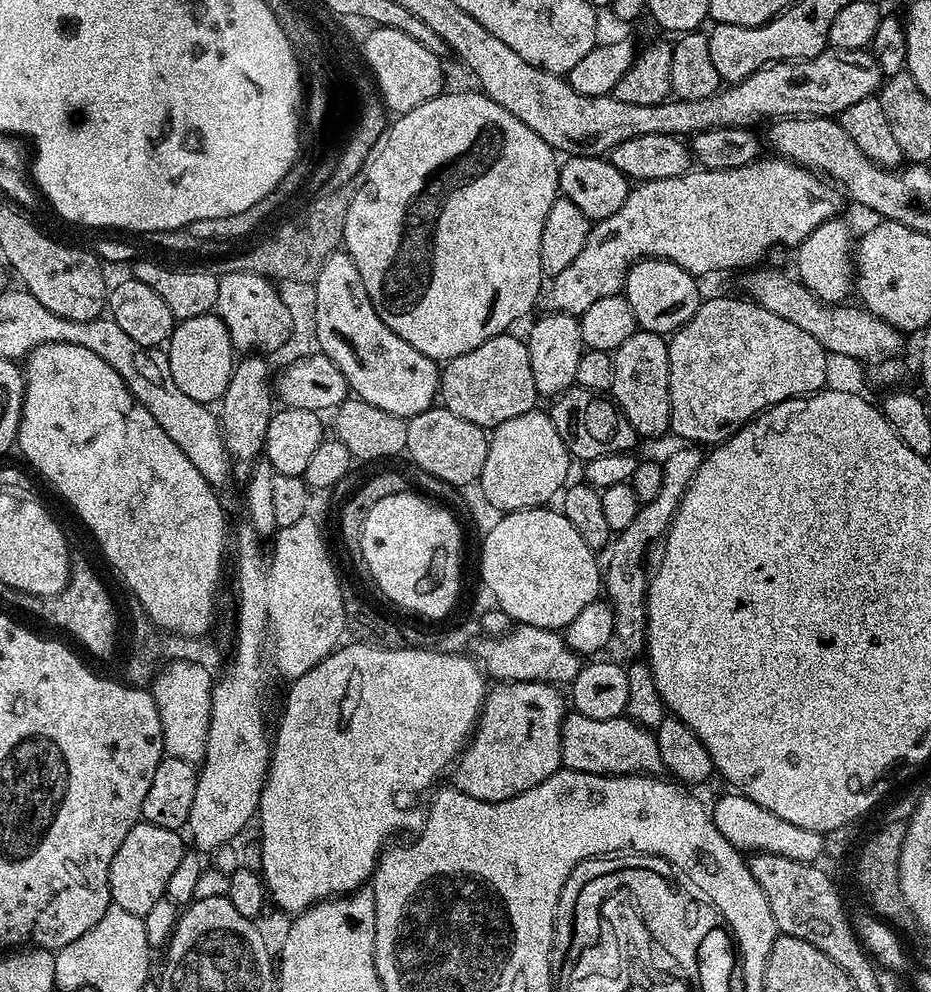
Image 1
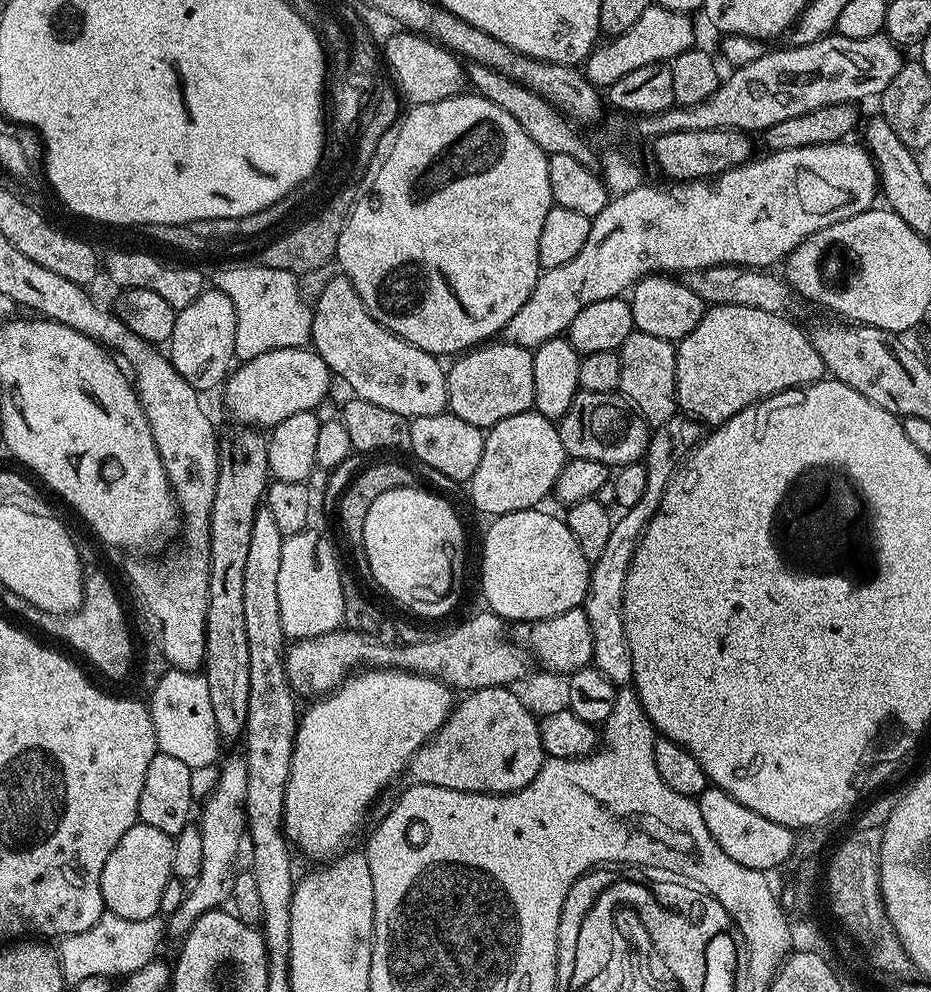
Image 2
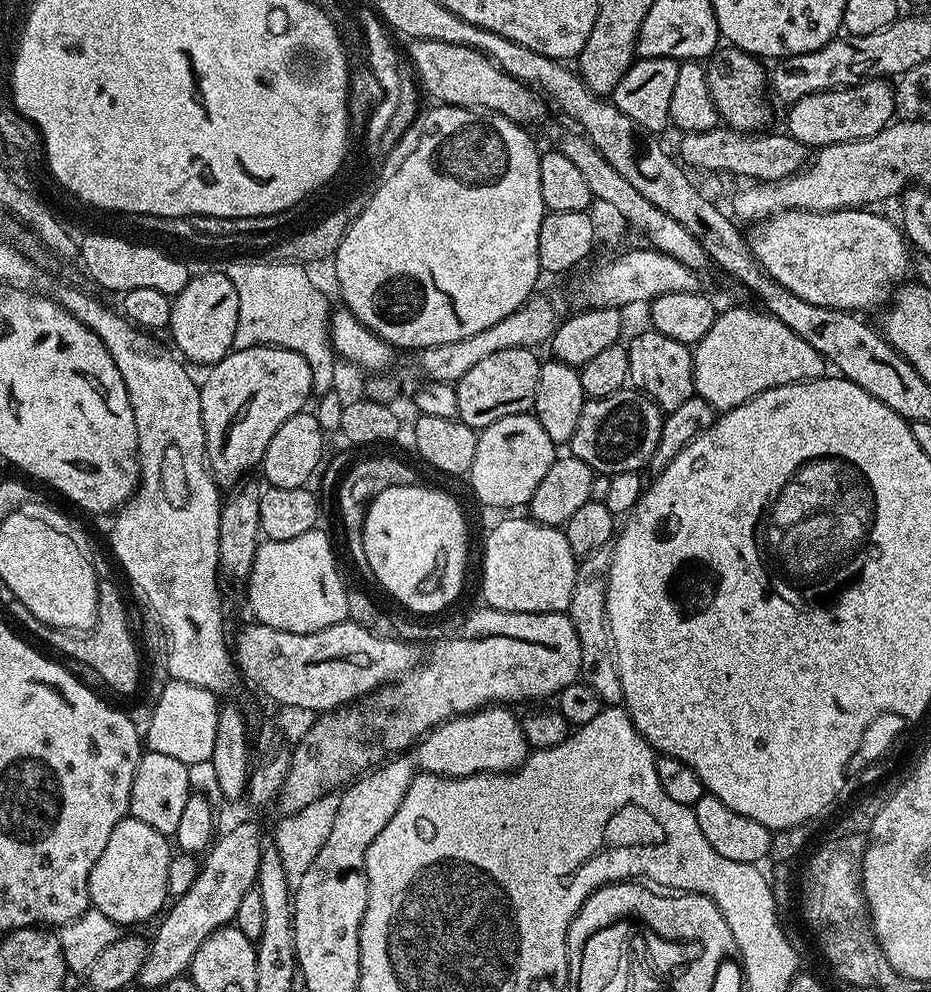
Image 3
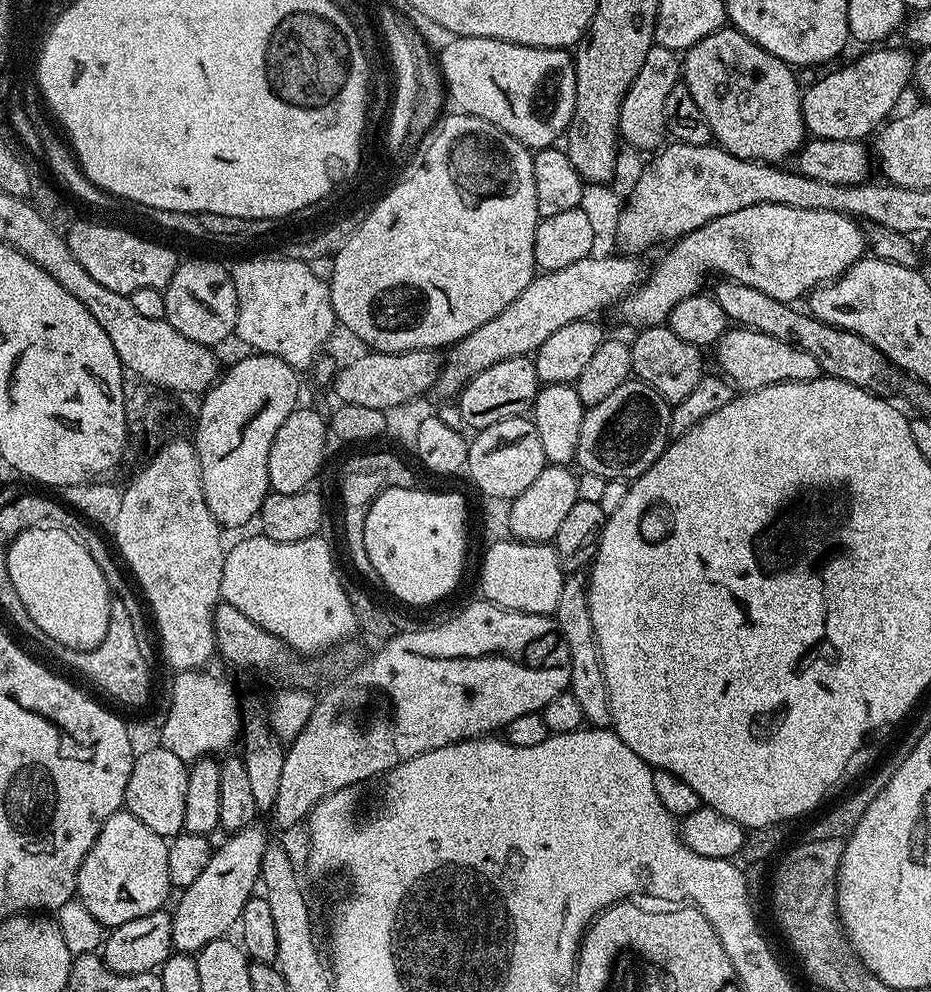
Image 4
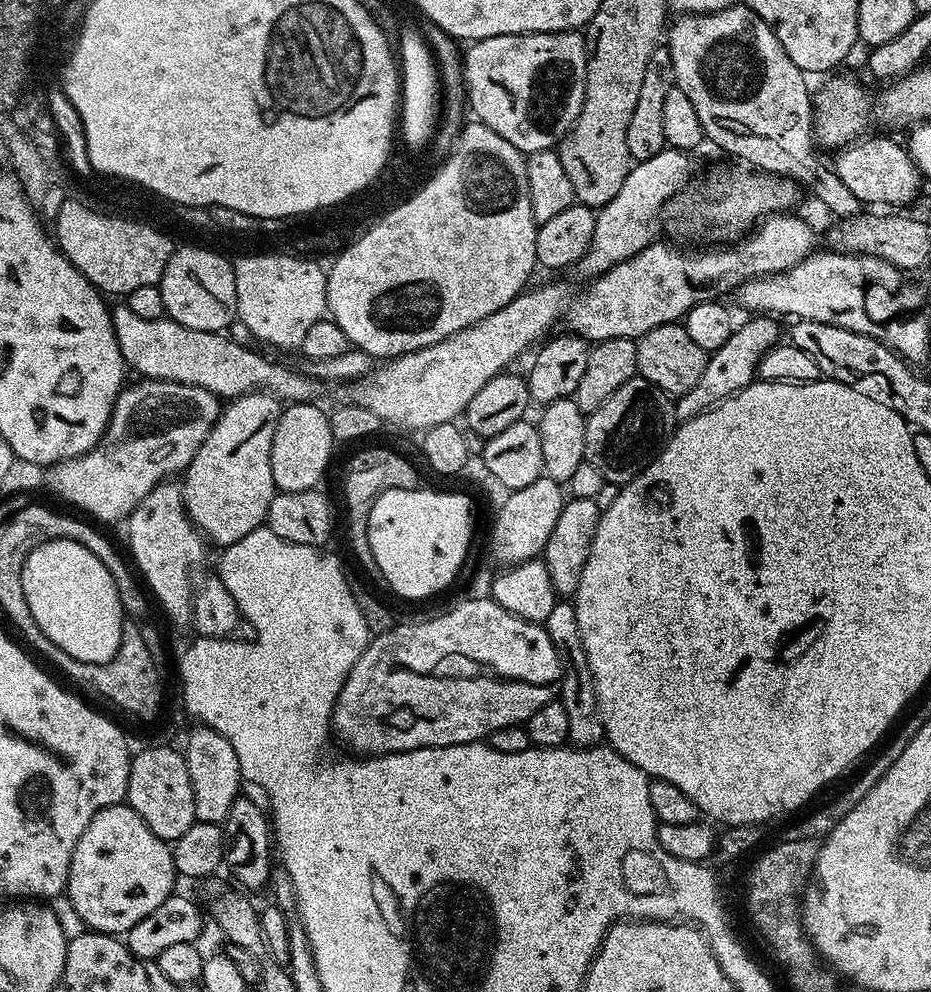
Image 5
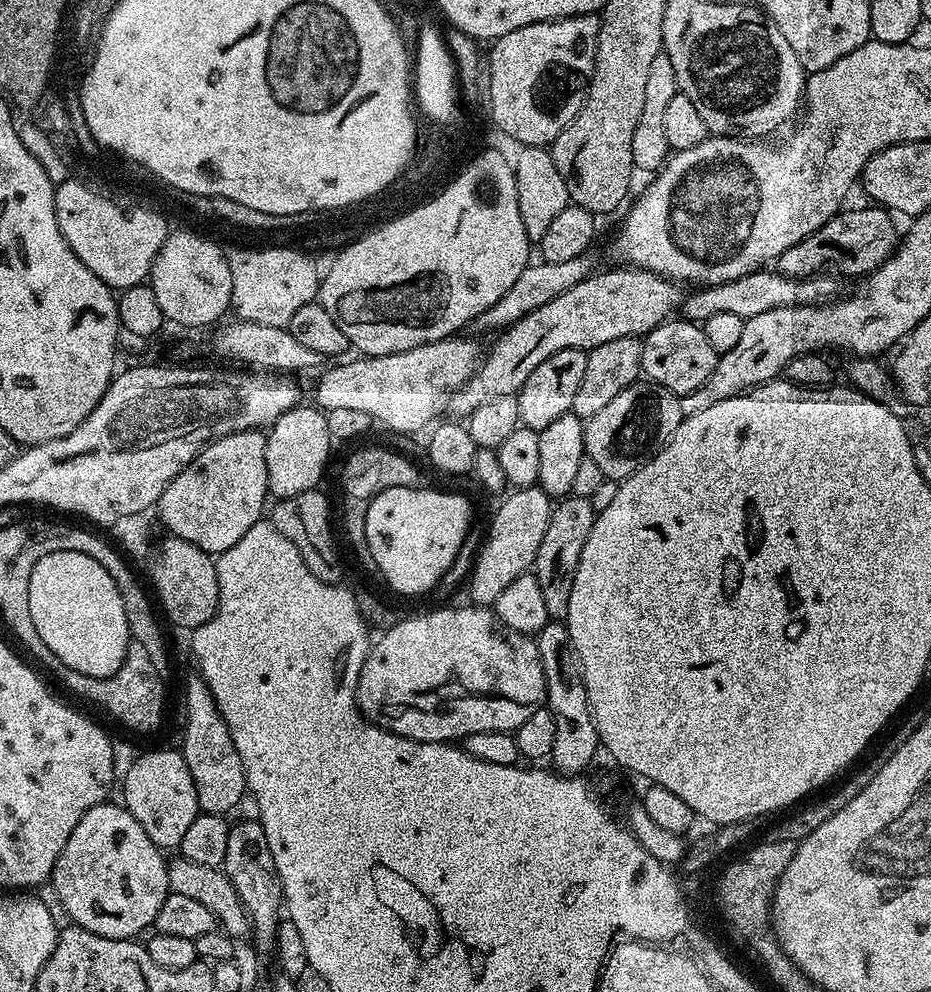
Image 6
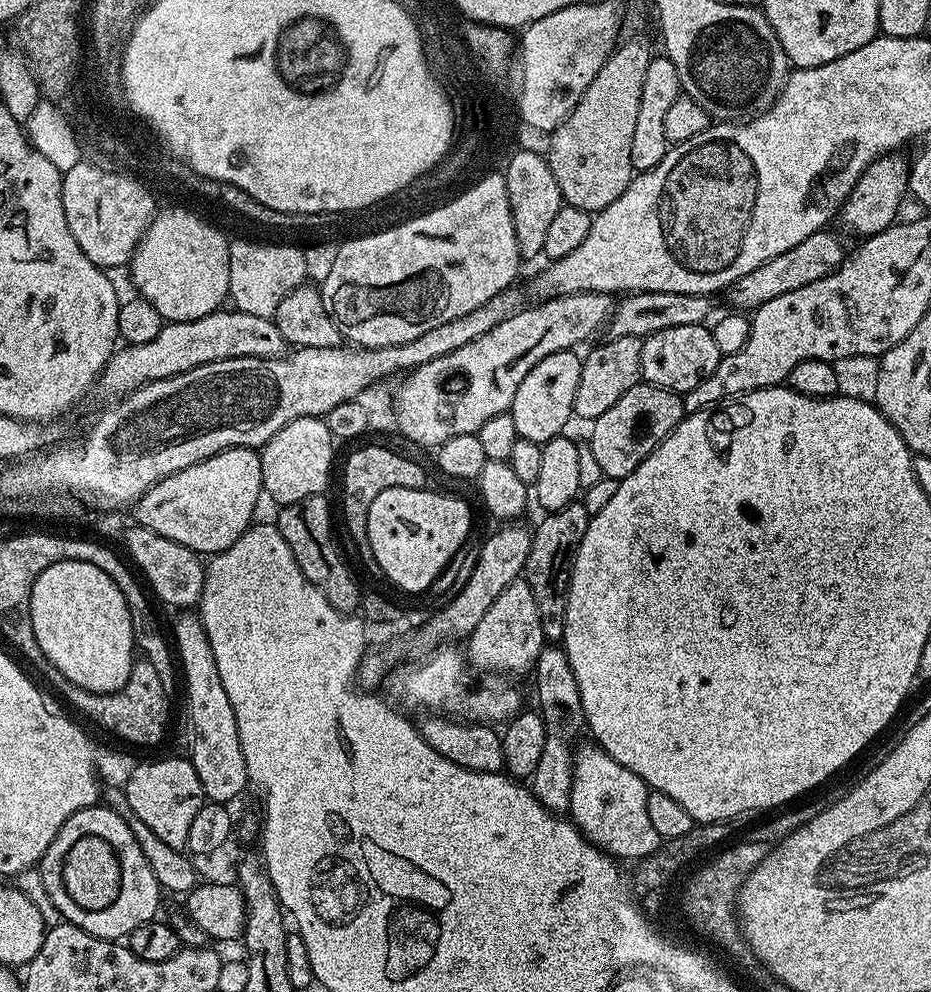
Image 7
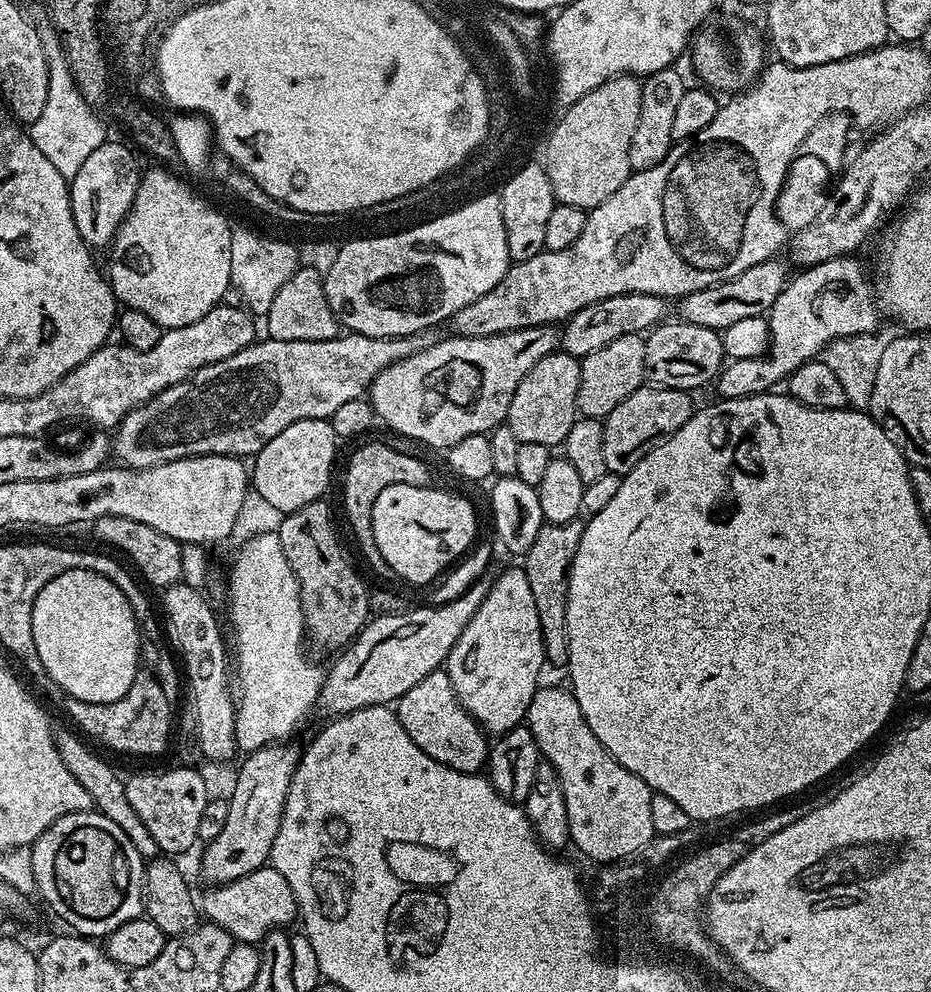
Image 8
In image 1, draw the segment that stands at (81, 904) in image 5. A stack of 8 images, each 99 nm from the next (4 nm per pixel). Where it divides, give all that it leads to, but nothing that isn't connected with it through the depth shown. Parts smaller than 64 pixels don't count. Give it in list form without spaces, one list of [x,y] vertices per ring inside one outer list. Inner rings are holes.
[[[138,823],[126,834],[122,846],[118,846],[118,854],[114,854],[114,862],[110,862],[110,890],[112,903],[122,906],[122,910],[130,910],[130,914],[144,917],[146,910],[154,906],[154,902],[165,899],[166,882],[170,882],[170,874],[174,874],[178,862],[182,862],[186,845],[177,830],[166,830],[162,826]]]

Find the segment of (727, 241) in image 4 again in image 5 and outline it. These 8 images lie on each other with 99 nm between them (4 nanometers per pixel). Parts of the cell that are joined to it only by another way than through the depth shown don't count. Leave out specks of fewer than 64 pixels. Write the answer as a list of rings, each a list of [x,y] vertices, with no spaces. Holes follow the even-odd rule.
[[[773,214],[743,240],[708,250],[712,252],[688,253],[652,243],[634,258],[595,277],[589,283],[592,285],[573,299],[566,313],[567,331],[589,342],[639,338],[663,324],[683,321],[695,304],[735,293],[742,282],[790,270],[817,247],[815,230],[802,217],[792,215],[796,214]]]

